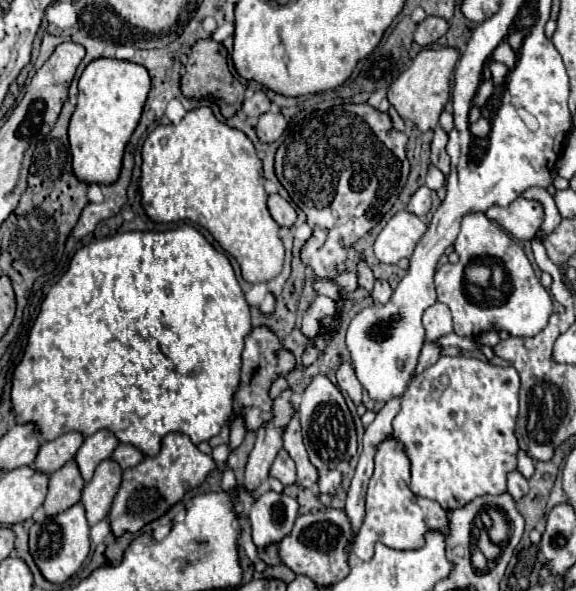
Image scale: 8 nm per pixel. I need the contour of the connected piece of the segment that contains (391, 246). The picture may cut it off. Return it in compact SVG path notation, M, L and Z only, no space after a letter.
M398 211L380 231L374 243L374 253L382 263L398 263L398 259L412 255L424 233L426 223L422 219L410 211Z

